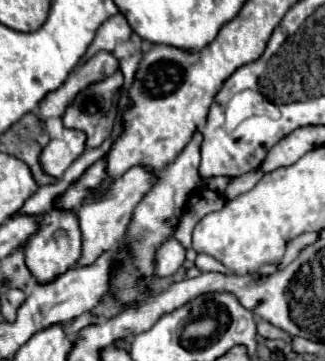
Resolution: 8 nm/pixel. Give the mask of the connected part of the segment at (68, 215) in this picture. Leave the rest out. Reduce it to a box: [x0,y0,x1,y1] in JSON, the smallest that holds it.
[25,209,81,285]

